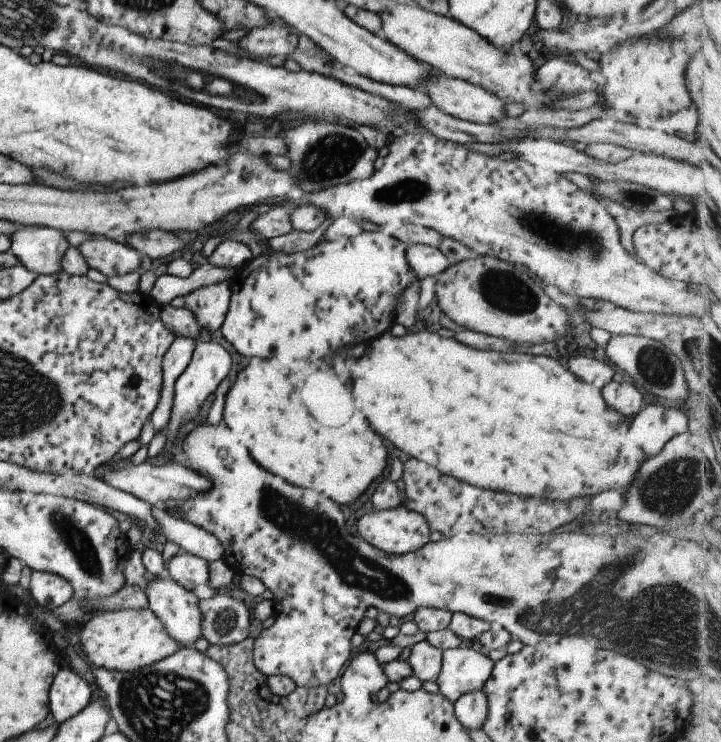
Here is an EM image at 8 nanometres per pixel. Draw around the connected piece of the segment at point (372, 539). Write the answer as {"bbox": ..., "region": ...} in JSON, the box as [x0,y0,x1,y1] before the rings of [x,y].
{"bbox":[357,506,430,554],"region":[[[404,506],[390,508],[388,510],[378,510],[362,516],[357,521],[358,534],[364,540],[374,546],[388,552],[388,554],[406,554],[420,550],[425,544],[430,542],[430,526],[428,520],[420,513],[407,509]]]}

